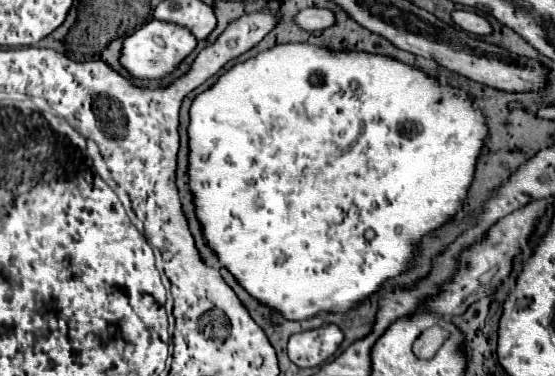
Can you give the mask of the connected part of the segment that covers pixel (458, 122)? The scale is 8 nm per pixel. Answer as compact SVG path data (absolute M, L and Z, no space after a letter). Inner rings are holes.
M279 44L273 50L265 50L255 58L235 64L213 88L193 100L189 114L189 186L195 196L195 212L203 226L205 240L251 296L271 310L281 312L287 320L303 320L329 310L345 314L351 310L353 302L361 302L371 292L379 290L387 278L399 276L409 266L415 244L425 234L443 226L461 208L469 182L473 180L473 166L481 152L483 138L487 136L485 120L463 92L441 86L435 78L425 76L417 68L377 54L329 52L309 44Z

